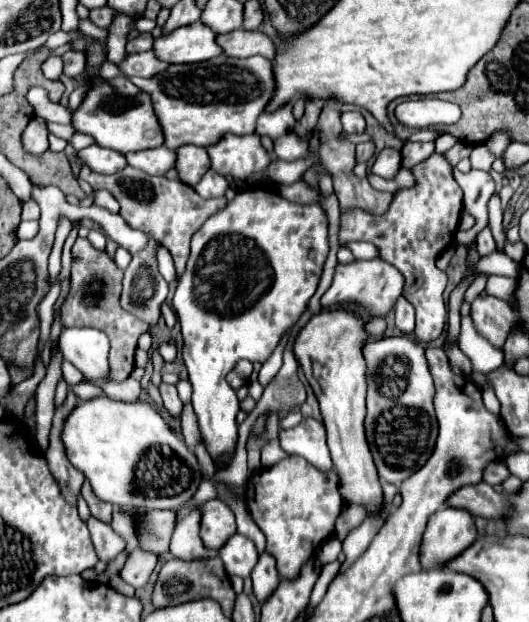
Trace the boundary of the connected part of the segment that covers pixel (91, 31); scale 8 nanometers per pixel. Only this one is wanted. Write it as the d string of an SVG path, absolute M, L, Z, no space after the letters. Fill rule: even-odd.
M89 19L79 20L79 30L84 36L89 36L101 40L106 40L108 36L108 28L99 28L95 26Z

